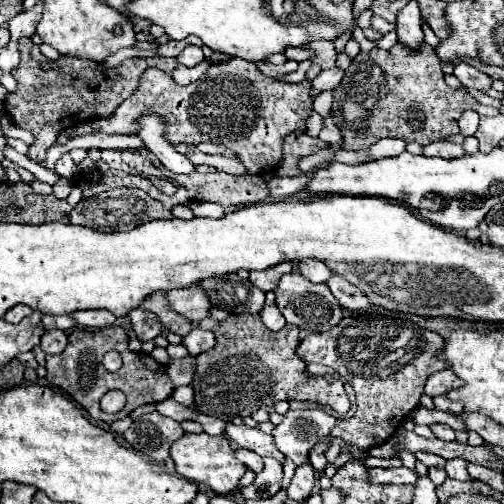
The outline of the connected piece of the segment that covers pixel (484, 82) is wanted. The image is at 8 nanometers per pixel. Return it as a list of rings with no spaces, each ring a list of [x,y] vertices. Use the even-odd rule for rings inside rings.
[[[456,62],[454,74],[466,88],[476,88],[476,90],[486,92],[490,88],[490,84],[492,84],[492,78],[488,78],[484,72],[480,72],[478,68],[474,68],[474,66],[466,64],[466,62]]]

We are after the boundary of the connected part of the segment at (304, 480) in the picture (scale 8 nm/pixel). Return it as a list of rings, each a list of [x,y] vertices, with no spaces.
[[[306,460],[302,466],[296,466],[294,470],[294,476],[292,476],[292,482],[288,486],[288,498],[292,500],[306,500],[312,492],[316,484],[316,472],[312,468],[312,464]]]

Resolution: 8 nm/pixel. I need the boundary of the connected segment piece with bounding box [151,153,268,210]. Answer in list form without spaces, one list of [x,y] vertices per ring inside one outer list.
[[[152,153],[151,160],[166,178],[172,180],[178,186],[184,186],[190,192],[190,200],[194,200],[194,202],[216,202],[216,204],[222,204],[228,210],[234,210],[234,208],[242,208],[242,206],[250,206],[250,204],[258,204],[258,202],[268,200],[268,188],[266,188],[266,182],[264,182],[262,176],[250,176],[250,174],[234,176],[234,174],[226,174],[226,172],[212,172],[212,174],[192,172],[192,174],[184,176],[184,174],[170,172]]]

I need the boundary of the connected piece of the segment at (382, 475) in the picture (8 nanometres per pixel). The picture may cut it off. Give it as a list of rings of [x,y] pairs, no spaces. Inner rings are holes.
[[[376,468],[376,484],[416,484],[418,472],[410,468]]]

